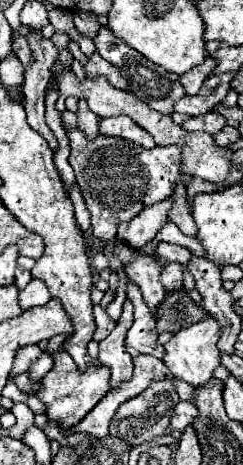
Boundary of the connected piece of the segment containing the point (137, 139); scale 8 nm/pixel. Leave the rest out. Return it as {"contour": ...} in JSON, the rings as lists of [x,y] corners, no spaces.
{"contour":[[[107,117],[99,121],[99,131],[105,137],[121,137],[133,143],[141,143],[145,149],[153,149],[155,141],[151,135],[147,135],[147,131],[139,129],[139,125],[135,125],[129,117]]]}

